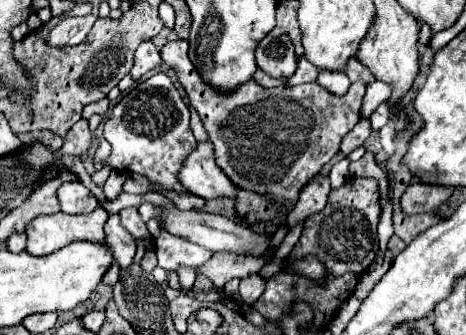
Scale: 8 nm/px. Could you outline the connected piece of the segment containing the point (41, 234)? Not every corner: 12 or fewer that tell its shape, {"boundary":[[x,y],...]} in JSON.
{"boundary":[[107,212],[37,216],[27,224],[31,256],[71,240],[105,240]]}

